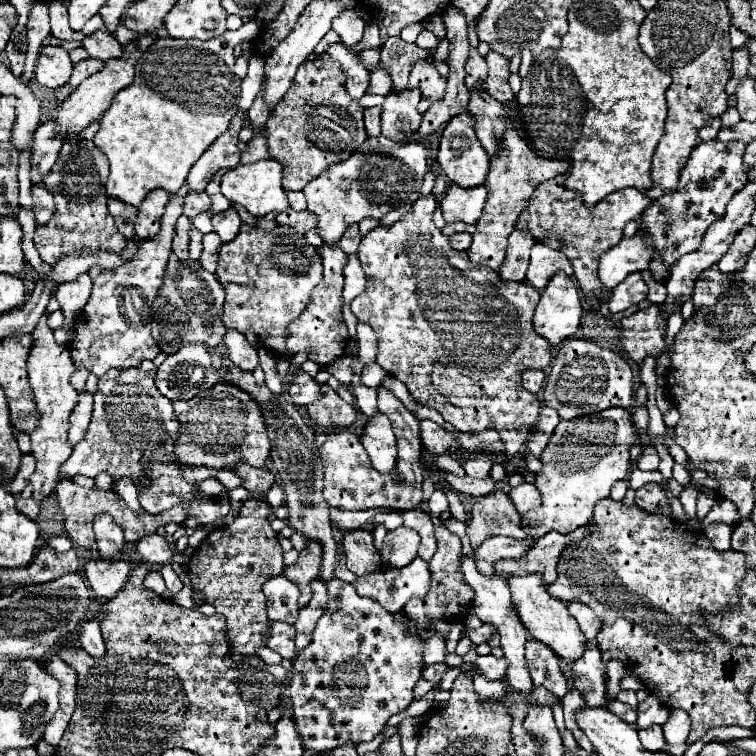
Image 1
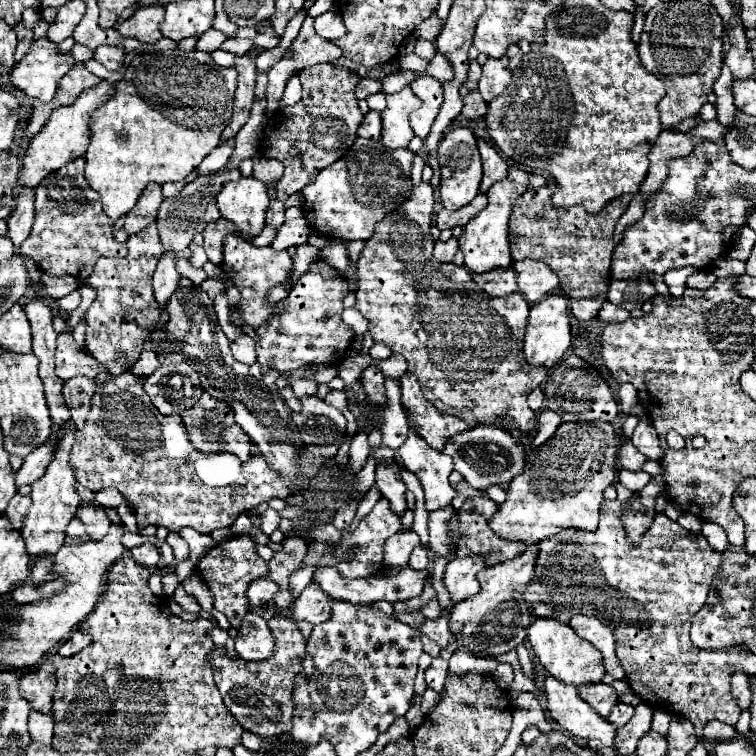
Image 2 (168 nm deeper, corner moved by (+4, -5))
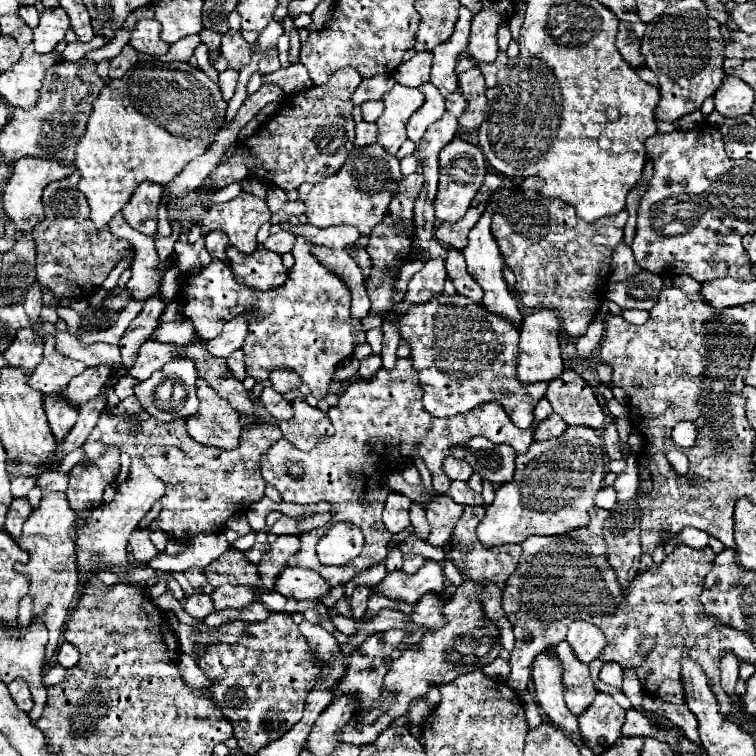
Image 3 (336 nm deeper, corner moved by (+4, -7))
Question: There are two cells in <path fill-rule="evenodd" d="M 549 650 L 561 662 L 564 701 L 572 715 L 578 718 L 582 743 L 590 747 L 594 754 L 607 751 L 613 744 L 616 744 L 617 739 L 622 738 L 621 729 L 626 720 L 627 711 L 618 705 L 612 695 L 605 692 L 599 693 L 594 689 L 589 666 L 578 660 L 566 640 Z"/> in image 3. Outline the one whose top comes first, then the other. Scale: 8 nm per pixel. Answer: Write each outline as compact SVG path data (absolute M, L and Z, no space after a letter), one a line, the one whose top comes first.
M566 640L549 650L561 662L566 707L572 715L580 718L597 695L597 690L594 689L593 680L590 677L589 666L578 660Z
M597 692L594 702L578 718L582 743L590 747L594 754L607 751L617 739L622 738L626 713L612 695Z

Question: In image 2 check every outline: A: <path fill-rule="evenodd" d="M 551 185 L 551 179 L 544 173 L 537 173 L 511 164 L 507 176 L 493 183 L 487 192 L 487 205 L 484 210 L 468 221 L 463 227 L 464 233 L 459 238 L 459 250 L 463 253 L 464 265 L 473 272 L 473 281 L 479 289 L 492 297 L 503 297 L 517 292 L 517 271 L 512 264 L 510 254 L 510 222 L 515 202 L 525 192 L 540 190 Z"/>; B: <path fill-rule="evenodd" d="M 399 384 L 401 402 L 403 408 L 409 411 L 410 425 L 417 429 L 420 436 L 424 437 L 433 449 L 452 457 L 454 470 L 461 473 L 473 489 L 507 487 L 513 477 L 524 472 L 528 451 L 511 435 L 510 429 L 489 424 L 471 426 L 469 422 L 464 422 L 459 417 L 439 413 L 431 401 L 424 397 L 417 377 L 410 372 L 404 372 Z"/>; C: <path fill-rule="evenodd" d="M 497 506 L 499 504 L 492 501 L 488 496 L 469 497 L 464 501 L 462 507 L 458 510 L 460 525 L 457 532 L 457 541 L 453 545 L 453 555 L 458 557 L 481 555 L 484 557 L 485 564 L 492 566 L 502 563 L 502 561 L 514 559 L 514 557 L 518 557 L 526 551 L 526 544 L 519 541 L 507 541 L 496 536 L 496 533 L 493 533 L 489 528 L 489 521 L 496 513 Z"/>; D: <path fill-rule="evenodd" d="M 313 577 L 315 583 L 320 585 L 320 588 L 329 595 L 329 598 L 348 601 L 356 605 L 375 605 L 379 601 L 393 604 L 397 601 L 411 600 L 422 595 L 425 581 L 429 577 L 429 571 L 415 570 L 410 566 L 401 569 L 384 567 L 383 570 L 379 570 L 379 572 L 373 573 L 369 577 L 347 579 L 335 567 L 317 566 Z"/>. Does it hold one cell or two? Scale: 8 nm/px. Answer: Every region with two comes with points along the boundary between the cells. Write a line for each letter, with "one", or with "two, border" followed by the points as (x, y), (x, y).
A: two, border (511, 264), (507, 267), (493, 268), (482, 273), (473, 273)
B: two, border (471, 428), (450, 436), (442, 447), (443, 451)
C: one
D: one

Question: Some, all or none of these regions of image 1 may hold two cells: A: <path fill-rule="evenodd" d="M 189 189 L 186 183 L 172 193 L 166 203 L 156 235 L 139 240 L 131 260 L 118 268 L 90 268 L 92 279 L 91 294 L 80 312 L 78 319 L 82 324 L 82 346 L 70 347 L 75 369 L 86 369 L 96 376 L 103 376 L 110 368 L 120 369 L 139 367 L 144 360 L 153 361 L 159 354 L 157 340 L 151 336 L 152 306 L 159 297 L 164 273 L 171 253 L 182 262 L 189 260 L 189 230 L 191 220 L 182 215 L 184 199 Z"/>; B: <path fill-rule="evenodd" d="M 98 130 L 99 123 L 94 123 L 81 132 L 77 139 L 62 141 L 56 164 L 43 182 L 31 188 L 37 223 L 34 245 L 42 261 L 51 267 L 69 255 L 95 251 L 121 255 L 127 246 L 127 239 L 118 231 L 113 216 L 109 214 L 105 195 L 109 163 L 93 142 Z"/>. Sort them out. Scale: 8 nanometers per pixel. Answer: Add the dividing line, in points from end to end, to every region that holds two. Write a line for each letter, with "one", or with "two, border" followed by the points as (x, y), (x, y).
A: two, border (182, 216), (175, 222), (173, 228), (171, 252)
B: two, border (41, 182), (53, 197), (54, 210), (46, 222), (37, 225)

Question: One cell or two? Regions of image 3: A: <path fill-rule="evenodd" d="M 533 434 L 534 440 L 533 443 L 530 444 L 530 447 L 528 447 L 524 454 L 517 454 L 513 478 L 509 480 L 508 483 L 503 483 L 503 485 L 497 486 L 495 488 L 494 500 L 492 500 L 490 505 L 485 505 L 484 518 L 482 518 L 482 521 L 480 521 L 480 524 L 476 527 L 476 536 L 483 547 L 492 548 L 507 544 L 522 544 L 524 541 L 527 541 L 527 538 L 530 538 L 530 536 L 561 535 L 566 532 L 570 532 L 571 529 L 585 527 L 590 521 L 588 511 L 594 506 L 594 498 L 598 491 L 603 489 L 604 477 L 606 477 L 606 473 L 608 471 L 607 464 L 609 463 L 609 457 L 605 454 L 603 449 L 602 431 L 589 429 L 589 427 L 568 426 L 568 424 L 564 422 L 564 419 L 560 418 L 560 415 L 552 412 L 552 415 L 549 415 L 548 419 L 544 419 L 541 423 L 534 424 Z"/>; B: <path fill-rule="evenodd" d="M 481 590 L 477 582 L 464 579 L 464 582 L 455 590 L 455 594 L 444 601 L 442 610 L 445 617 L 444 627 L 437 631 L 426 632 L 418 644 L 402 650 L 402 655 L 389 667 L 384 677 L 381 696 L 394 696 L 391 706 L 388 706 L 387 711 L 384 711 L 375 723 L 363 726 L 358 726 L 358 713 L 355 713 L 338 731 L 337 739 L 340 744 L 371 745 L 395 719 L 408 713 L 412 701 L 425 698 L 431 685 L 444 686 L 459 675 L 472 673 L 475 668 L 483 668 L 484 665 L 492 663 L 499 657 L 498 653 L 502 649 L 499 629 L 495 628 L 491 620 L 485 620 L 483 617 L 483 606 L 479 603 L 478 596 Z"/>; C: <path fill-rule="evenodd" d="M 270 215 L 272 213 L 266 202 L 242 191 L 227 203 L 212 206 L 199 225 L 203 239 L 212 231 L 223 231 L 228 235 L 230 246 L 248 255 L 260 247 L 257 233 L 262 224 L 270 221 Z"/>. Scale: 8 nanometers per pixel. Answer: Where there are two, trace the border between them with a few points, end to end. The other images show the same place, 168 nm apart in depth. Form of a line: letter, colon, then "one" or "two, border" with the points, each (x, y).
A: two, border (569, 426), (555, 437), (534, 440)
B: one
C: one

